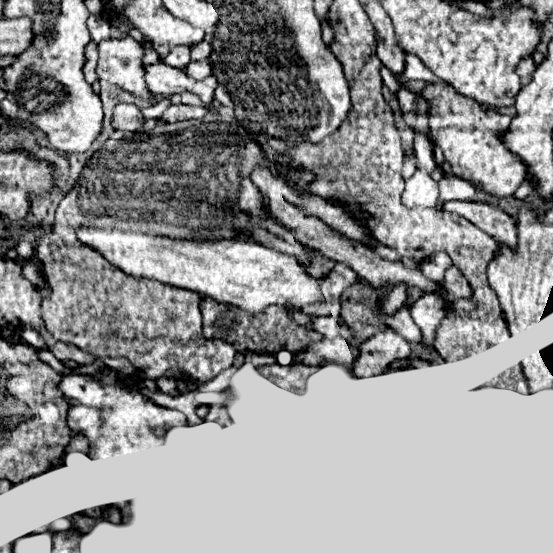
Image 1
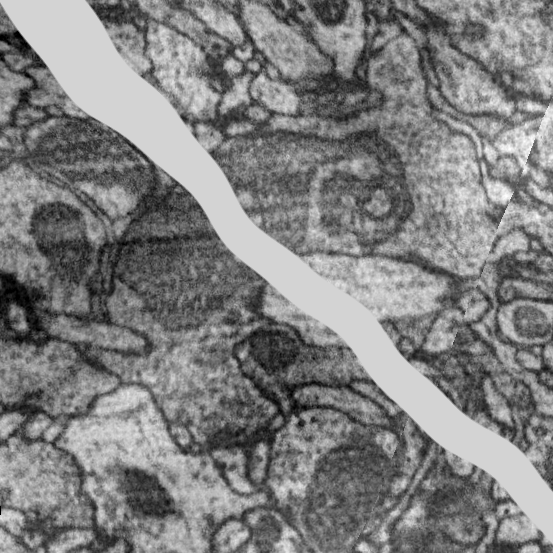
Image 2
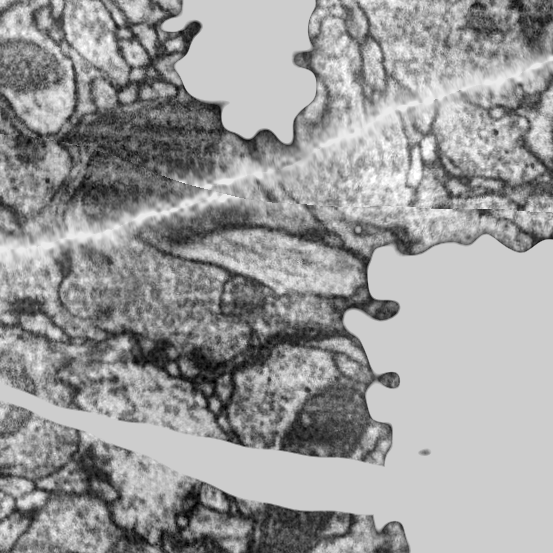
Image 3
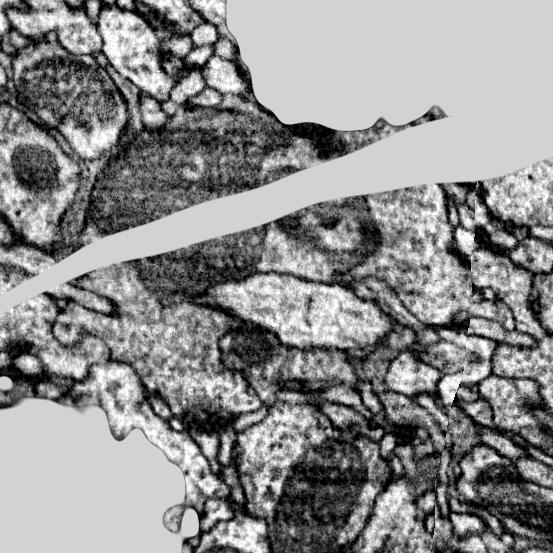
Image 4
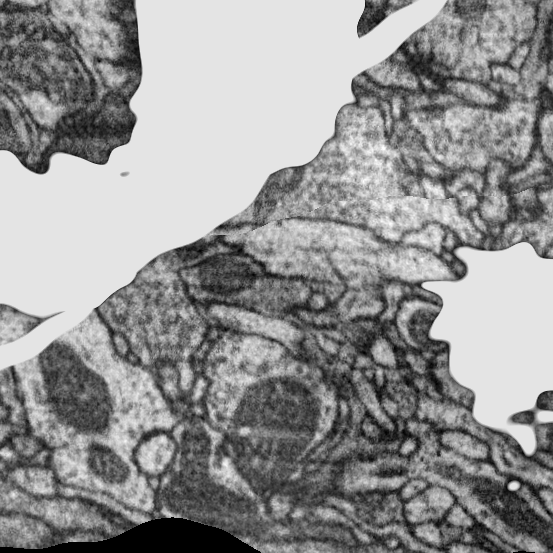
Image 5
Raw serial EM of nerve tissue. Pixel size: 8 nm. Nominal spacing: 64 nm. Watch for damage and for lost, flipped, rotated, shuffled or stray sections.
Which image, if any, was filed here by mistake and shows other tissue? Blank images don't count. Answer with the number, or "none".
none

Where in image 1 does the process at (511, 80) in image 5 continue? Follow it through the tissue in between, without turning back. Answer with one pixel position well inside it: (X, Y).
(526, 69)

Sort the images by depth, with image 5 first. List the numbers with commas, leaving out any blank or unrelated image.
5, 2, 4, 3, 1

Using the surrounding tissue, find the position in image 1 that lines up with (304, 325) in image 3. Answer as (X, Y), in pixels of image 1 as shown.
(284, 344)

